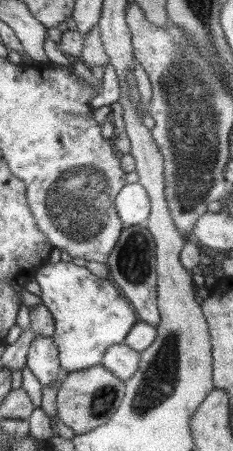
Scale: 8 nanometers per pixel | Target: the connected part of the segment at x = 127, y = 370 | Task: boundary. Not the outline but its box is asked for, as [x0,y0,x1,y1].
[101,342,141,381]

